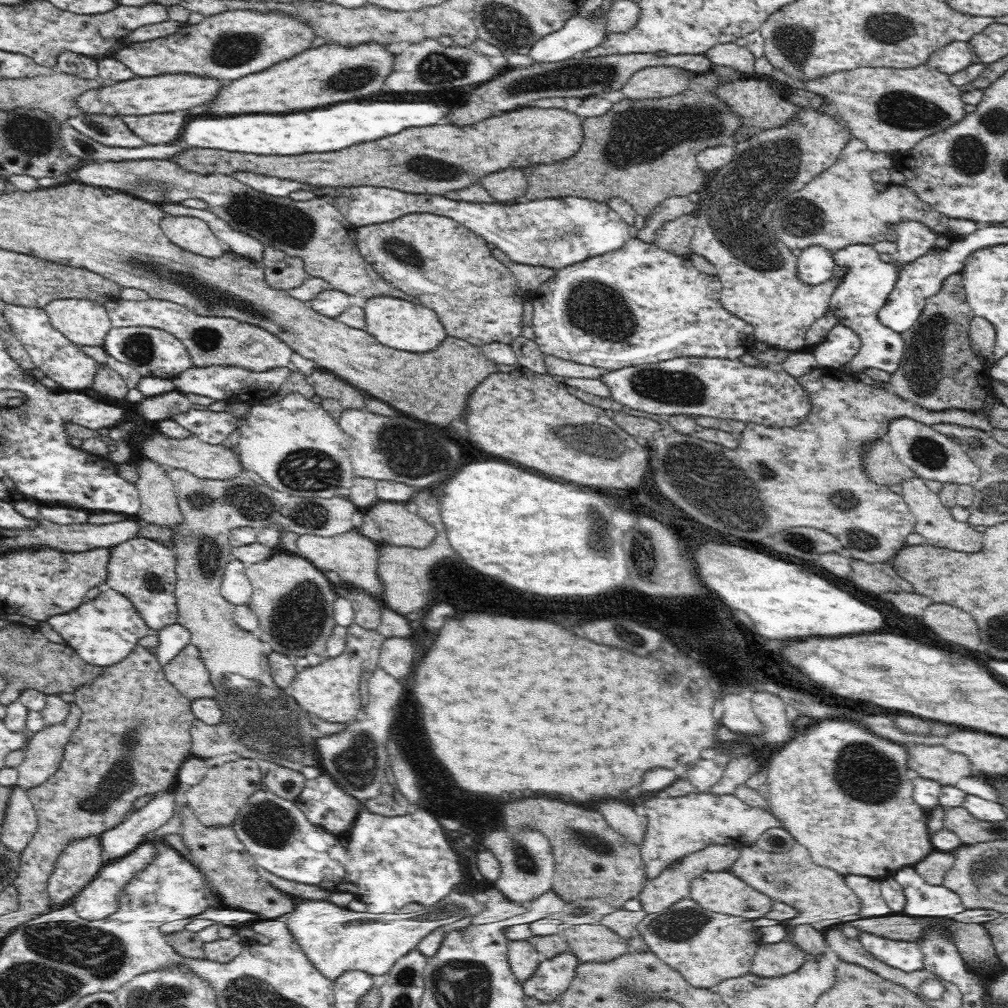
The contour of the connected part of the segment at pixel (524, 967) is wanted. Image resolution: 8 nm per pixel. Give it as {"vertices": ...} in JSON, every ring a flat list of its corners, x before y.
{"vertices":[[524,939,512,940,508,947,509,965,515,977,523,983,534,974,540,962,543,961,536,947]]}

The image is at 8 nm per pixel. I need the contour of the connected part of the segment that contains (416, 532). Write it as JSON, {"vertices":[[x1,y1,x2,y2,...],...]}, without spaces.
{"vertices":[[380,502,370,508,370,516,380,524,394,546,426,548,436,538,436,528,417,513,409,512,405,503]]}

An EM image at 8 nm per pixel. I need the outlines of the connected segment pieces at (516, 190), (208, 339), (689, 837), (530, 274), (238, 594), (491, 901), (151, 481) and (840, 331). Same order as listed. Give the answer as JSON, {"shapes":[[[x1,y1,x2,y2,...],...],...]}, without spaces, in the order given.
{"shapes":[[[516,168,488,173,480,184,495,202,524,199,527,189,525,174,522,169]],[[148,297,143,301,124,300,118,298,105,305,108,311,110,322,114,327,126,326,148,326,160,328,173,334,178,340,184,343,184,346,190,353,194,367,240,367,241,370,264,372,271,371,278,367,288,366,290,358,294,351,282,339,278,338,275,333,268,332,260,327,254,327,250,323,243,323,233,318,222,318,217,316,200,316,195,312,188,310,185,306,170,301,158,300]],[[690,793,677,797,651,797,644,805,648,824,638,843,647,880,656,878,672,863,710,845,726,845,726,838,752,844,769,828,783,828,771,811,746,805,735,794]],[[498,248,492,249,492,255,508,267,512,274,516,277,519,287,523,290,536,291,543,282,546,282,552,276,555,276,557,269,540,267,540,266,529,266,528,264,519,264,513,262,502,250]],[[238,559,228,562,219,588,221,595,234,606,246,605,252,593,245,568,246,564]],[[491,887,485,893,488,895,486,910,473,916,472,924,481,925,506,920,526,910,526,906,504,897,495,887]],[[142,459,138,464,140,478,136,480,135,487,140,495,140,510,137,516,141,522,167,527,182,518,177,508,172,480,168,478,163,467,153,460]],[[838,324,817,344,813,355,819,368,838,369,850,362,858,354,860,347,859,335,854,334,851,328]]]}

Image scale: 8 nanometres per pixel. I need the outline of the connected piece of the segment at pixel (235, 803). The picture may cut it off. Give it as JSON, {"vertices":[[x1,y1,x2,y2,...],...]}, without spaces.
{"vertices":[[242,757,221,766,210,767,206,776,186,791,185,802,201,826,231,826,239,808,248,800,249,795,261,787,261,781,262,770,256,760]]}

